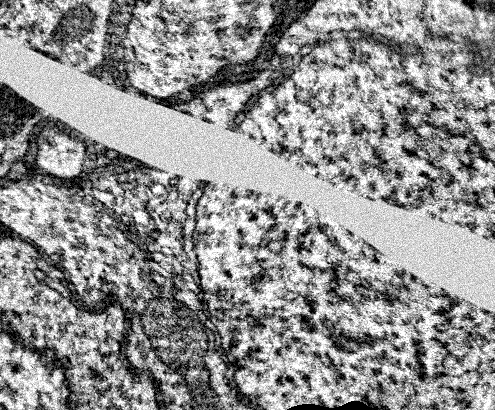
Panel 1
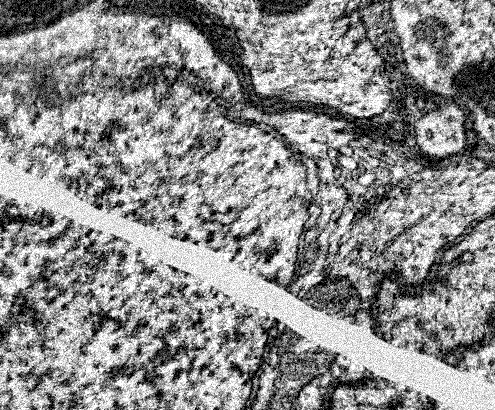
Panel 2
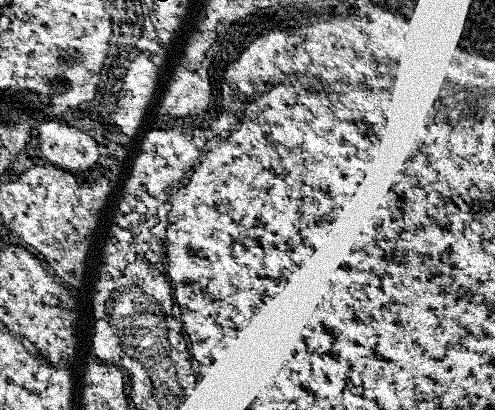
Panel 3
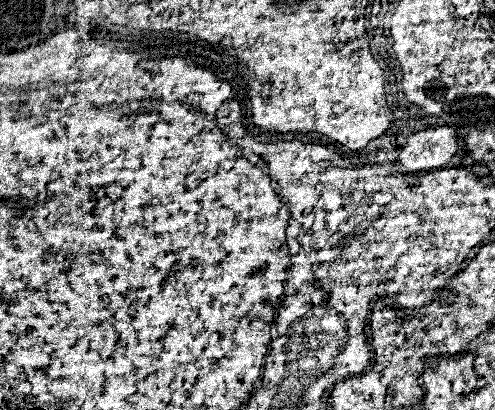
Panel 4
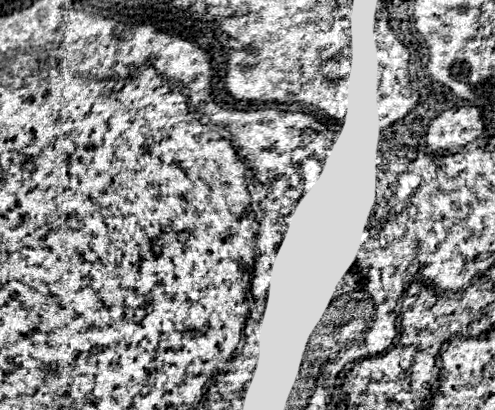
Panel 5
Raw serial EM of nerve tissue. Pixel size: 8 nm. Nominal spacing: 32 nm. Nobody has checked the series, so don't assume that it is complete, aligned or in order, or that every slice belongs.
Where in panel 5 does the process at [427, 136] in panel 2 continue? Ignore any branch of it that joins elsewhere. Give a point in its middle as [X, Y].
[455, 128]

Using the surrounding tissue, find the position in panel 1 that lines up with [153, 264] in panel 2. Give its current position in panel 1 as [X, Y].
[335, 237]

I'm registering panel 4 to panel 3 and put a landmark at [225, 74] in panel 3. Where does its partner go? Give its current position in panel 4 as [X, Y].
[232, 90]

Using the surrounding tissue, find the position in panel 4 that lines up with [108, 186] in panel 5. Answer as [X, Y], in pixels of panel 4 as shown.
[138, 223]

